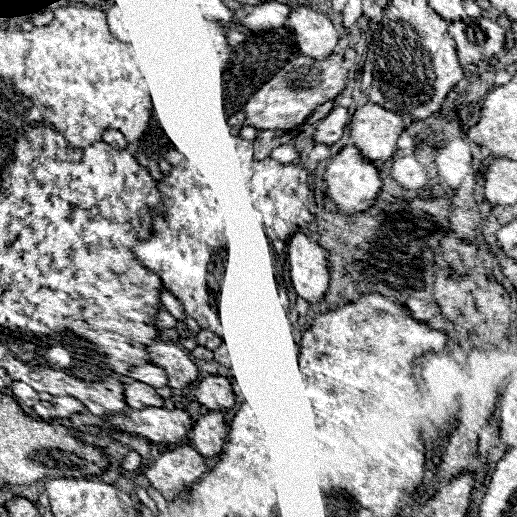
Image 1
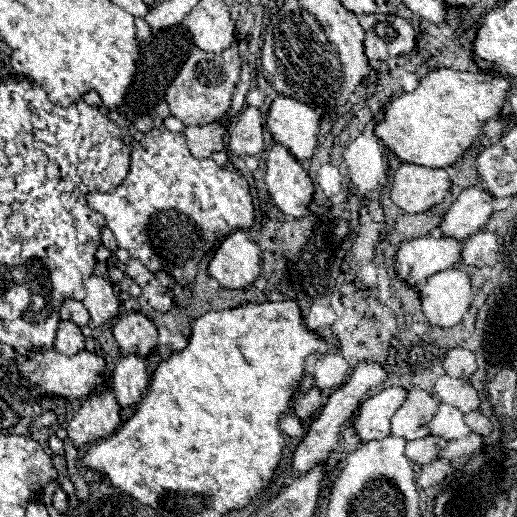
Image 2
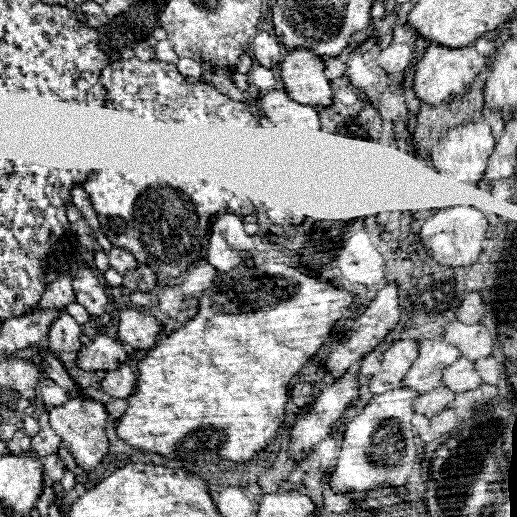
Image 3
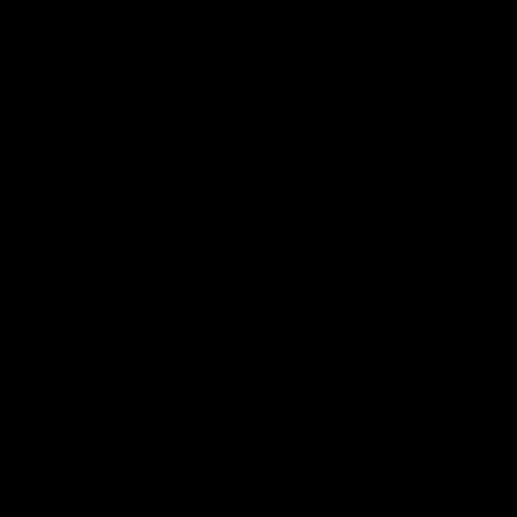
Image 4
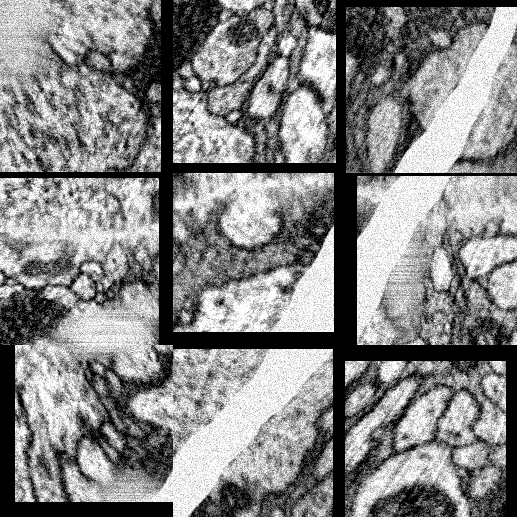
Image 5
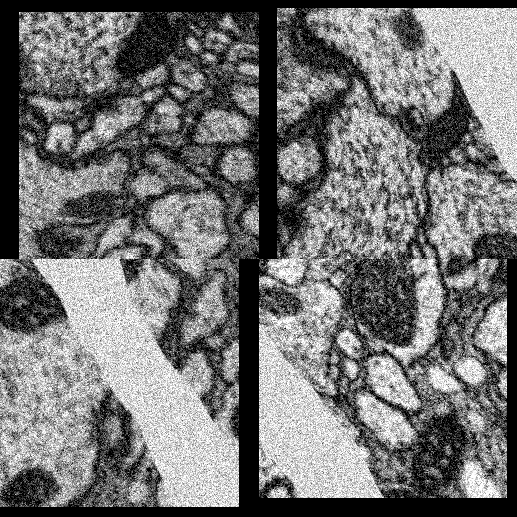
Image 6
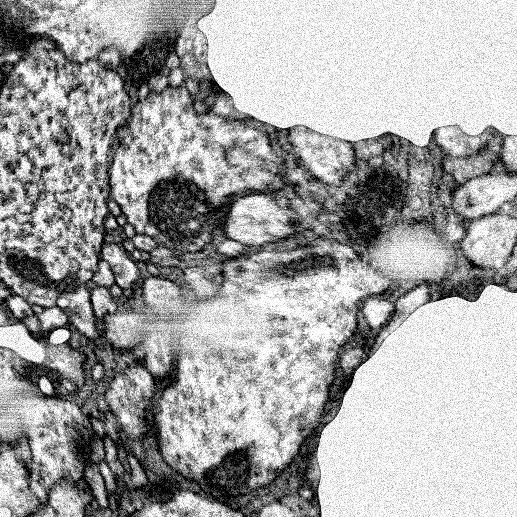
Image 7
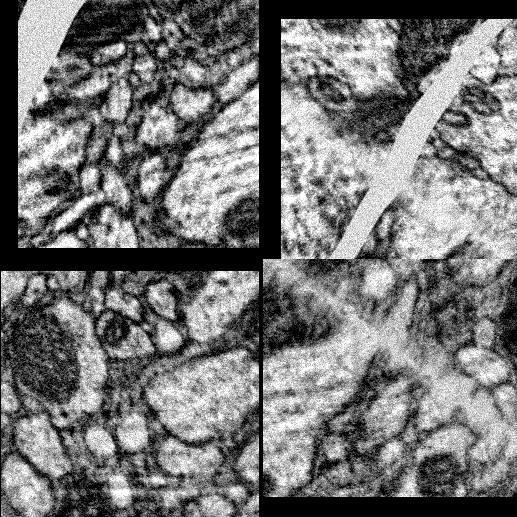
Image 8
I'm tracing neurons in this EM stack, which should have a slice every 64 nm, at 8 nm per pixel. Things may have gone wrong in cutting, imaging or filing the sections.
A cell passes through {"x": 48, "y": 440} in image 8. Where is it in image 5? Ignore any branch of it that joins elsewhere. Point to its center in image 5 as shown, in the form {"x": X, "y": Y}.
{"x": 326, "y": 58}

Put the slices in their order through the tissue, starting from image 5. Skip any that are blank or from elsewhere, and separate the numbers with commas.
5, 2, 1, 7, 3, 6, 8

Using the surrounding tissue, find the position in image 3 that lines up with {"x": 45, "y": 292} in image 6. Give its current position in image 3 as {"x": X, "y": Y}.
{"x": 267, "y": 280}

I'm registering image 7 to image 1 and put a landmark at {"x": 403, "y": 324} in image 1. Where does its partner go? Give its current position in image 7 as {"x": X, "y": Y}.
{"x": 353, "y": 273}

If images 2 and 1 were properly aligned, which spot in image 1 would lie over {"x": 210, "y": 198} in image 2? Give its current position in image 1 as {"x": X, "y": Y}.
{"x": 268, "y": 201}

